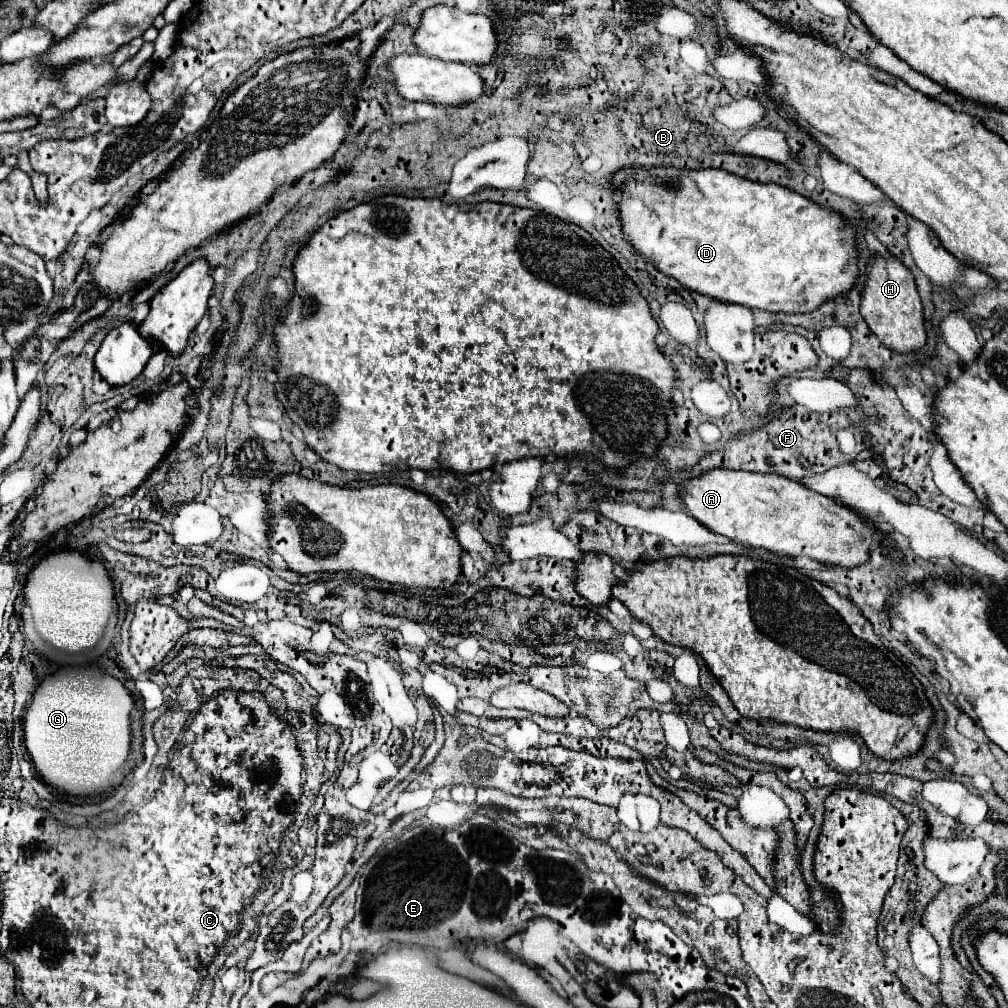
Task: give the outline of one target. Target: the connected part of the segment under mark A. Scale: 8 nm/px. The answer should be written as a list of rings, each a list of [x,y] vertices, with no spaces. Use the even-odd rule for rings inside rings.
[[[719,467],[679,483],[679,499],[683,501],[687,513],[695,517],[701,525],[705,525],[711,533],[725,535],[731,541],[747,547],[761,547],[761,549],[769,549],[773,553],[781,553],[789,557],[807,555],[819,563],[857,567],[869,559],[871,543],[885,541],[885,535],[871,531],[855,511],[847,509],[845,505],[839,505],[837,501],[825,495],[809,491],[801,483],[781,475],[767,475],[767,473],[755,473],[755,471],[731,471],[731,469]]]

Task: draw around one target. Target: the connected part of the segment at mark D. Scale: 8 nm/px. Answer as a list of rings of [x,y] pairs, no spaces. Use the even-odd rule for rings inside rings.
[[[627,167],[619,169],[613,177],[613,187],[621,193],[617,211],[621,221],[621,233],[623,239],[647,261],[653,263],[663,275],[669,275],[677,279],[683,287],[697,291],[701,295],[713,297],[717,301],[725,303],[737,303],[751,309],[765,309],[771,313],[807,313],[815,309],[815,305],[821,305],[827,301],[827,297],[835,297],[835,293],[843,293],[843,289],[851,289],[851,285],[857,279],[857,249],[855,249],[855,229],[835,211],[823,209],[817,203],[801,197],[795,191],[789,191],[787,187],[775,185],[775,183],[757,183],[743,177],[737,177],[733,173],[727,173],[723,169],[677,169],[677,167]]]

